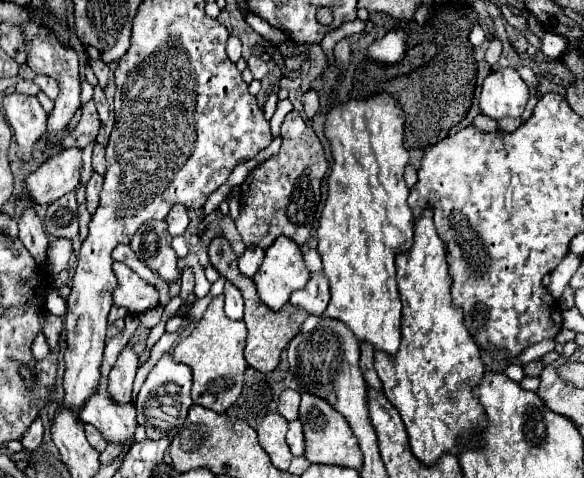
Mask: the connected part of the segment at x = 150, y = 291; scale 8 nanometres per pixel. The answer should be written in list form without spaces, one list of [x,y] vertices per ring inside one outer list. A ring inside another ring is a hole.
[[[114,262],[112,270],[118,278],[118,286],[112,294],[116,306],[126,308],[130,314],[142,314],[158,306],[158,290],[152,284],[142,280],[122,262]]]

